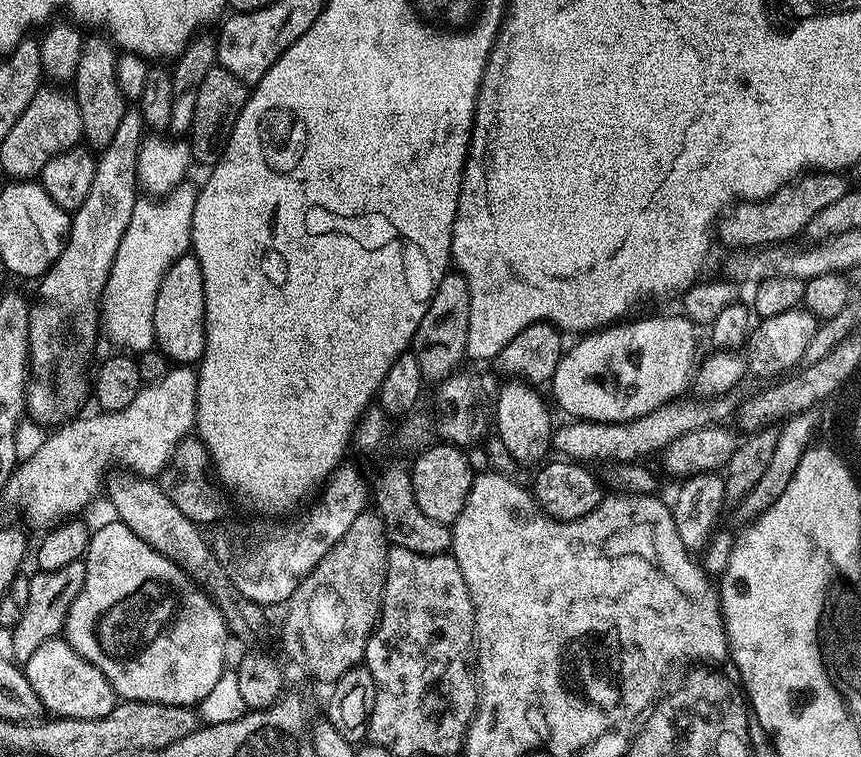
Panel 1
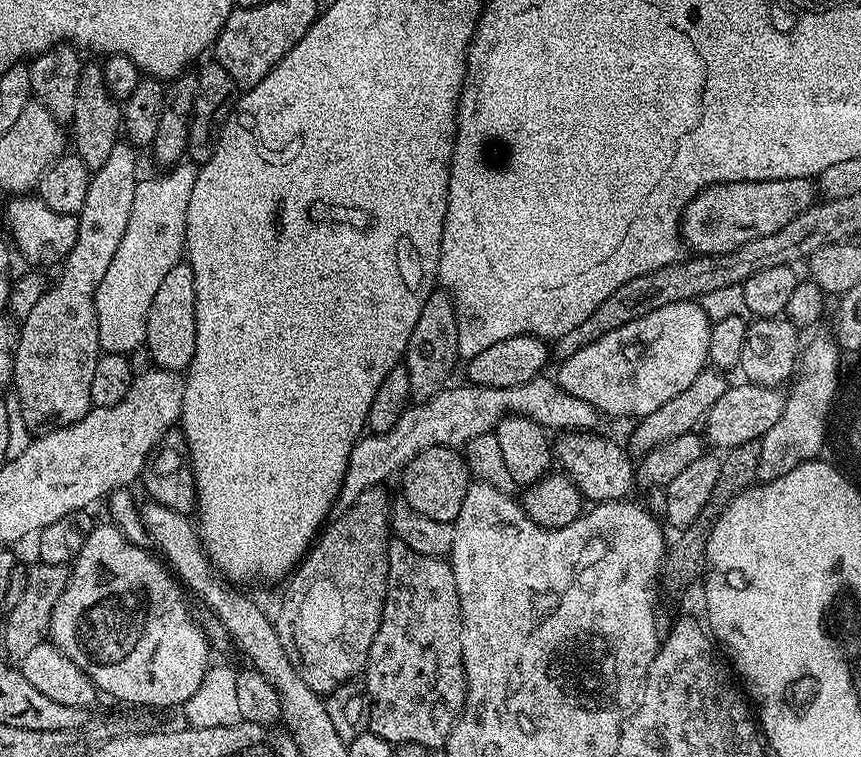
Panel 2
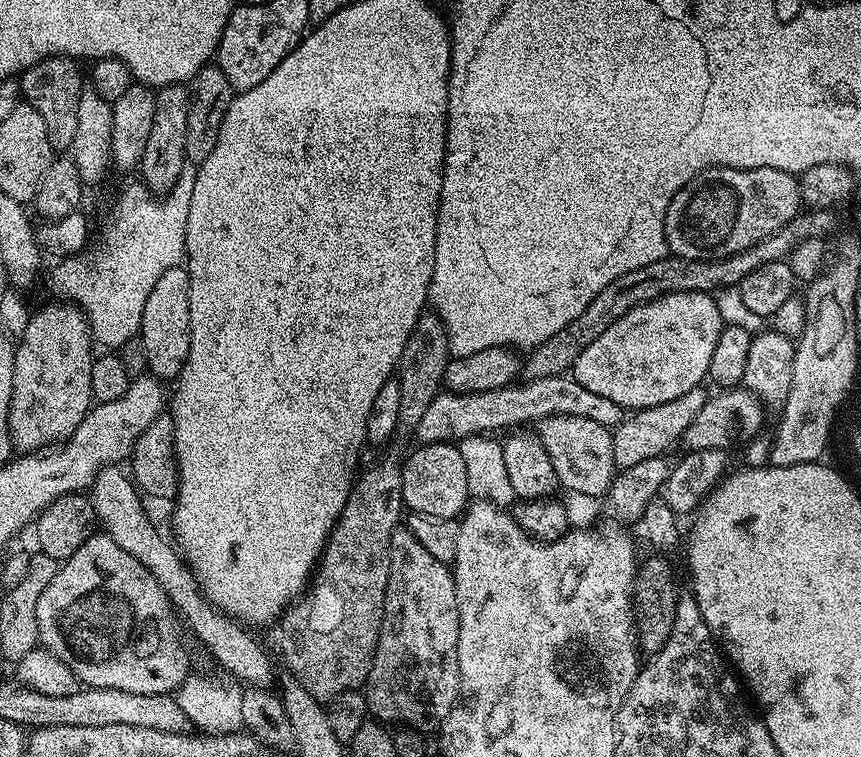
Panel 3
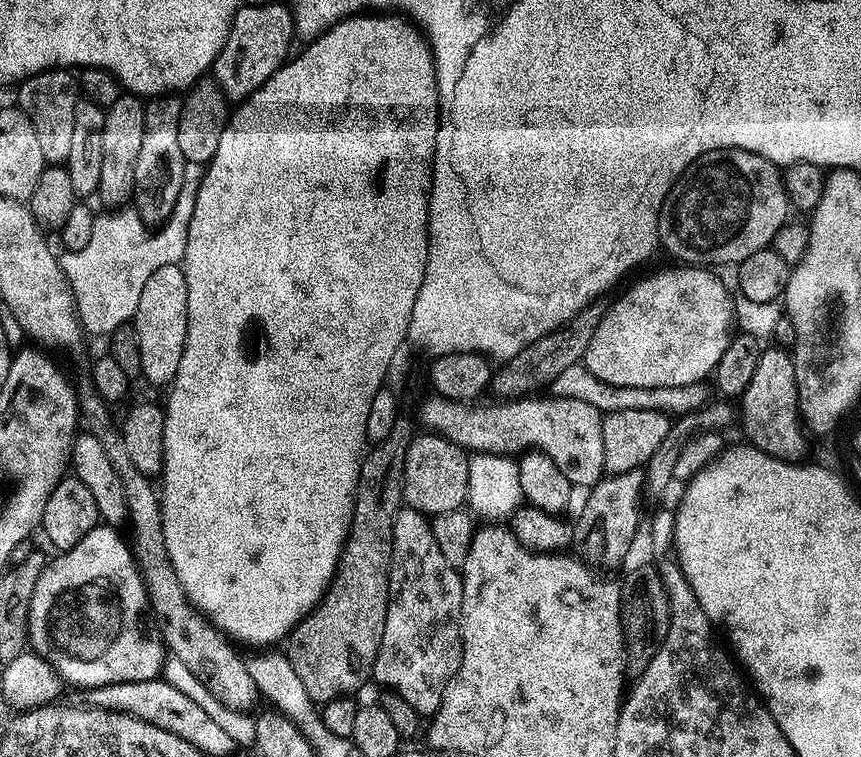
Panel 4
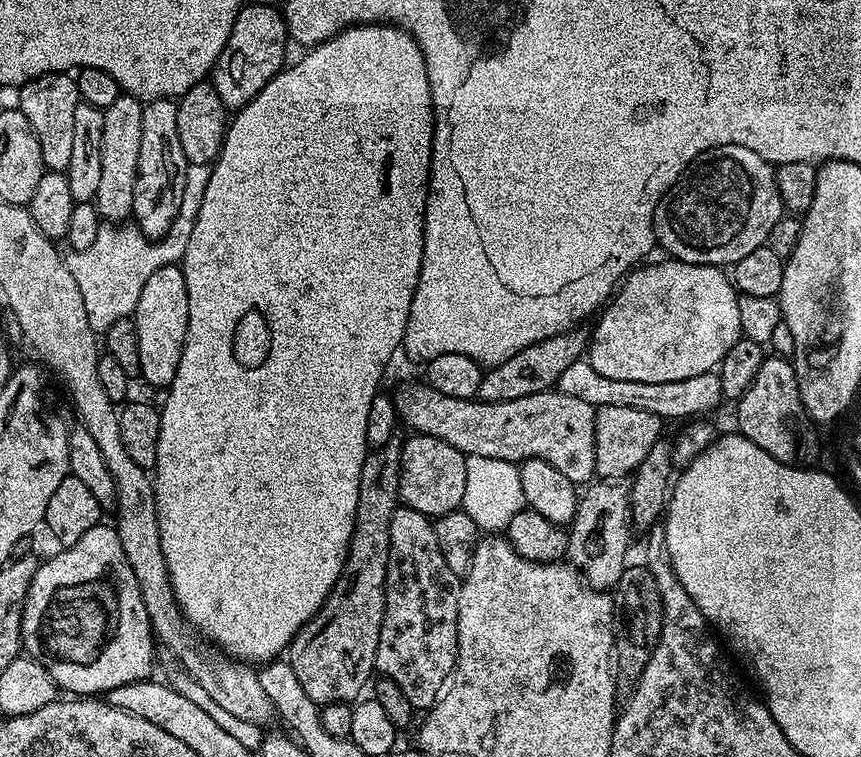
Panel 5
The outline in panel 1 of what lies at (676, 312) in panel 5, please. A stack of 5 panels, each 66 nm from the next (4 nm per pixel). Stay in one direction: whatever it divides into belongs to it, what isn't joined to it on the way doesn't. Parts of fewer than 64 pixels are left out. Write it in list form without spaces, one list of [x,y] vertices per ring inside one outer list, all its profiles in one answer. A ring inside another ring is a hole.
[[[684,314],[678,316],[648,316],[645,320],[632,320],[629,324],[623,322],[613,323],[611,326],[605,327],[603,330],[593,331],[591,334],[585,335],[576,345],[569,347],[561,356],[558,362],[558,370],[554,370],[550,381],[550,389],[552,388],[552,396],[556,399],[556,404],[564,412],[569,412],[569,417],[576,420],[593,420],[599,424],[621,424],[627,420],[634,418],[642,418],[646,414],[650,414],[650,410],[658,410],[664,404],[671,404],[673,400],[683,397],[686,389],[689,387],[694,365],[697,363],[696,356],[696,331],[697,325],[686,317]]]

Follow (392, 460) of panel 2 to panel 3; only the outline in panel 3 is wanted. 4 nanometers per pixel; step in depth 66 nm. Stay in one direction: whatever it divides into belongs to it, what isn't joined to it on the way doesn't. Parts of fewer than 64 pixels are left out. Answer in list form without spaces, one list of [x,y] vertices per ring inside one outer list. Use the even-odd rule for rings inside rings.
[[[546,375],[516,382],[498,390],[458,393],[441,391],[439,396],[426,406],[426,414],[416,423],[414,435],[420,444],[446,444],[459,442],[468,436],[488,434],[500,428],[520,426],[522,422],[539,422],[548,416],[581,415],[588,416],[604,427],[619,423],[620,409],[609,399],[587,391],[571,375]]]

